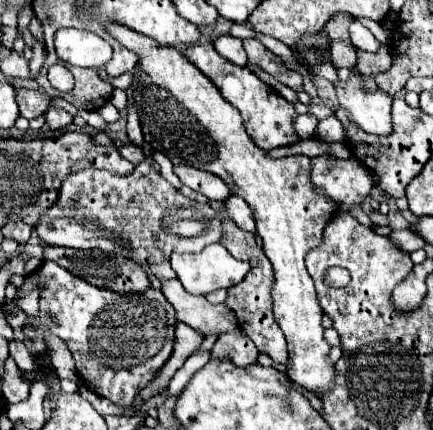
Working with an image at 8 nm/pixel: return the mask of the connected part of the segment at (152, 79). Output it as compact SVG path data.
M107 23L107 31L111 31L111 35L113 35L123 47L127 47L129 51L133 51L133 53L139 55L139 71L141 71L141 75L137 73L137 75L133 77L133 85L131 85L131 87L133 87L135 107L137 107L137 113L139 113L139 121L141 121L141 129L143 129L145 141L153 147L153 151L161 151L161 153L165 153L165 155L171 159L173 165L191 165L191 167L197 167L197 169L201 169L201 171L209 171L209 173L221 177L221 179L227 183L227 187L231 189L231 193L241 195L241 197L247 201L247 205L251 207L253 217L255 217L255 223L257 223L257 235L263 239L263 251L265 251L265 255L269 257L269 261L273 263L273 269L275 269L275 285L273 285L273 301L275 301L275 305L273 305L273 311L275 311L275 319L277 319L279 327L283 329L283 333L285 333L285 337L287 337L287 345L289 345L287 375L289 375L291 381L303 385L303 387L309 389L309 391L313 391L313 389L317 389L317 393L327 391L327 389L333 385L333 373L335 373L335 371L333 371L333 365L327 363L329 343L327 343L325 337L323 337L323 325L321 325L323 309L319 307L313 279L311 279L311 275L307 273L307 267L305 267L305 255L307 255L311 249L319 247L319 243L321 243L321 235L323 235L323 229L325 229L325 225L331 221L331 217L337 213L337 205L335 205L331 199L327 199L321 191L313 189L313 185L311 185L311 181L309 181L309 175L311 175L311 159L305 157L305 155L293 155L293 157L283 157L283 159L269 159L269 157L265 155L265 151L259 149L259 147L251 141L251 137L245 133L243 119L241 119L241 115L237 113L237 109L235 109L231 103L227 103L227 101L221 97L221 93L219 93L219 89L215 87L215 83L209 81L209 79L207 79L207 77L205 77L205 75L203 75L193 63L189 63L189 59L185 59L185 55L183 55L181 51L177 51L175 47L157 45L153 39L149 39L149 37L145 37L145 35L133 31L133 29L129 29L129 27L125 27L125 25L119 25L119 23Z

